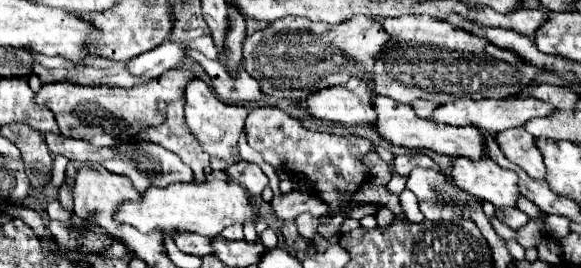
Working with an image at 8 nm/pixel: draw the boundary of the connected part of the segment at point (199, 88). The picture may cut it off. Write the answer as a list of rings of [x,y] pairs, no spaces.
[[[192,79],[188,83],[188,87],[186,87],[186,109],[184,109],[184,117],[186,117],[186,123],[188,123],[190,131],[198,137],[202,149],[210,157],[236,159],[232,155],[232,149],[238,147],[238,137],[244,131],[244,121],[248,117],[248,109],[246,107],[222,103],[204,81]]]

